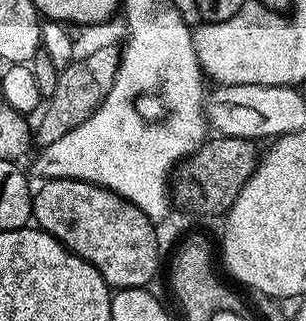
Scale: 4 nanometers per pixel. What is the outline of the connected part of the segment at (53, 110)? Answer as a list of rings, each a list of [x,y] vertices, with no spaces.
[[[103,46],[100,50],[89,51],[84,58],[83,55],[76,57],[71,65],[59,71],[56,91],[51,98],[46,99],[41,110],[43,119],[40,120],[39,126],[37,122],[33,130],[33,142],[36,147],[54,144],[61,140],[61,136],[65,136],[65,132],[73,132],[77,124],[85,124],[85,120],[93,116],[93,112],[102,104],[105,96],[109,96],[109,88],[113,88],[113,80],[119,71],[119,56],[118,49]]]

